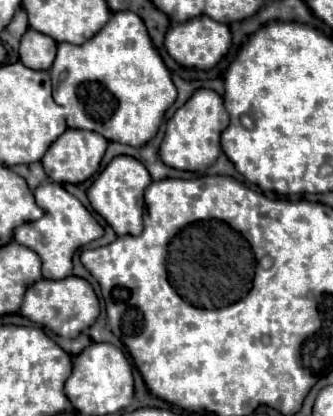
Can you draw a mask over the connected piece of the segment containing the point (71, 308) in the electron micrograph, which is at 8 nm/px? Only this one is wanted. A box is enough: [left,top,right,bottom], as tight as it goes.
[19,277,99,337]

